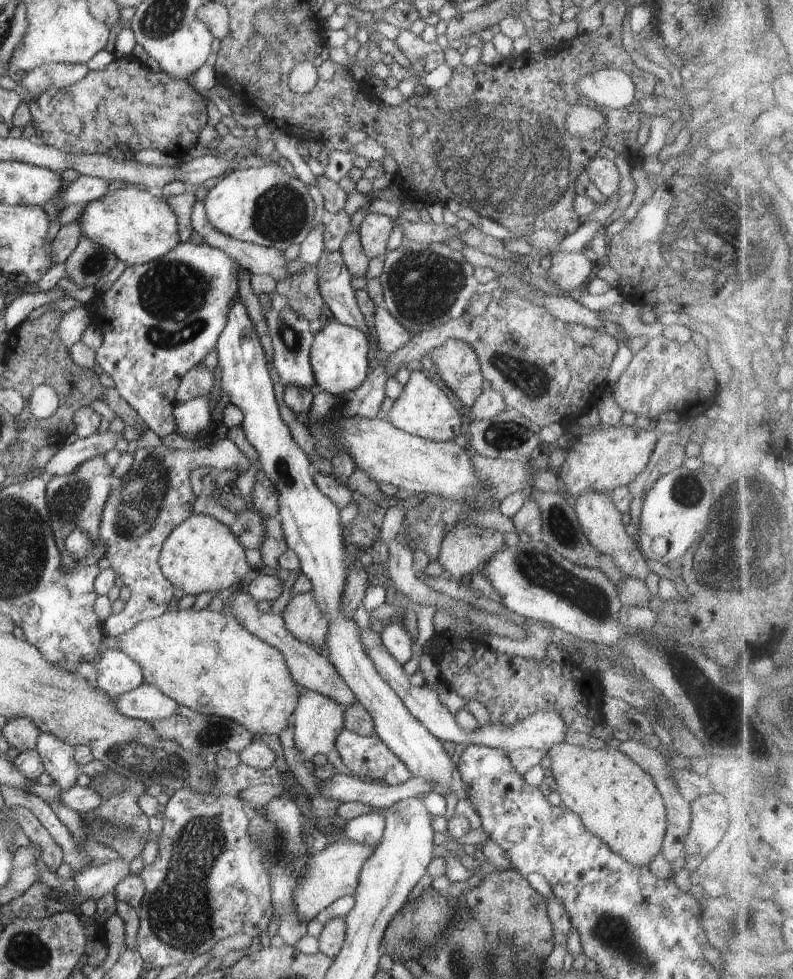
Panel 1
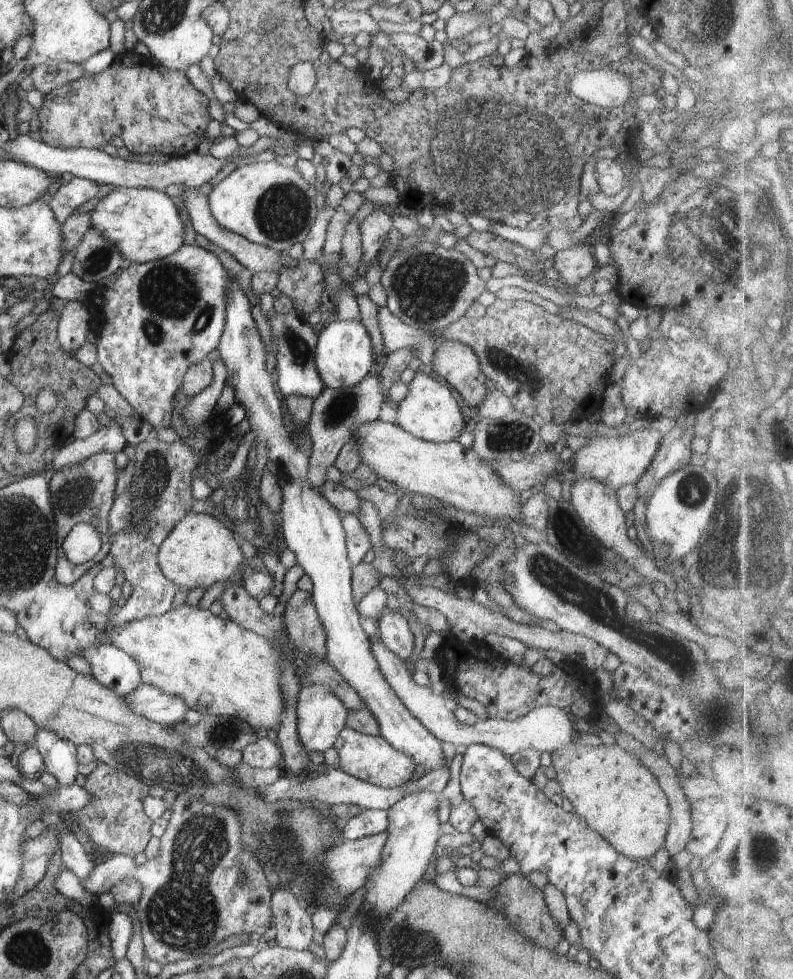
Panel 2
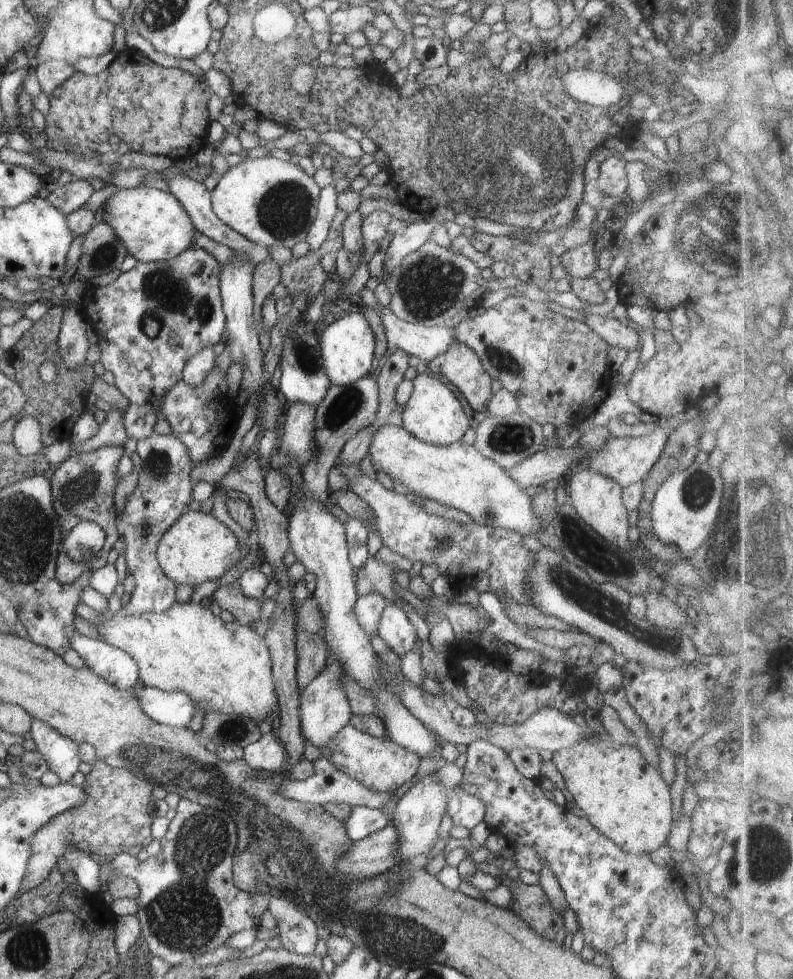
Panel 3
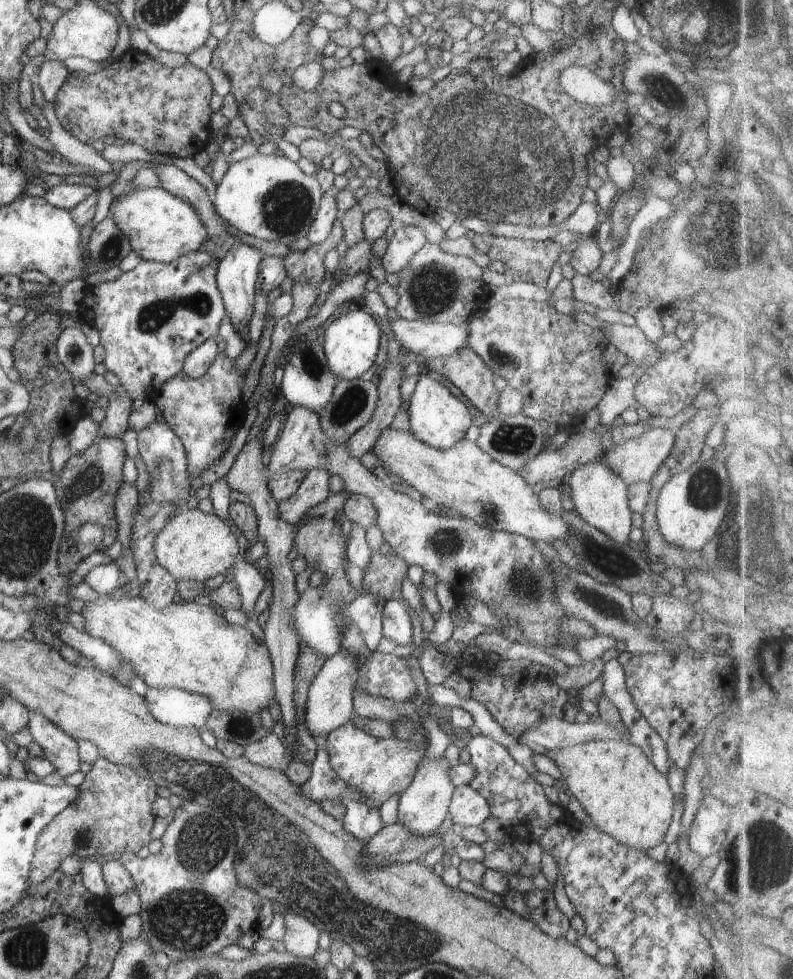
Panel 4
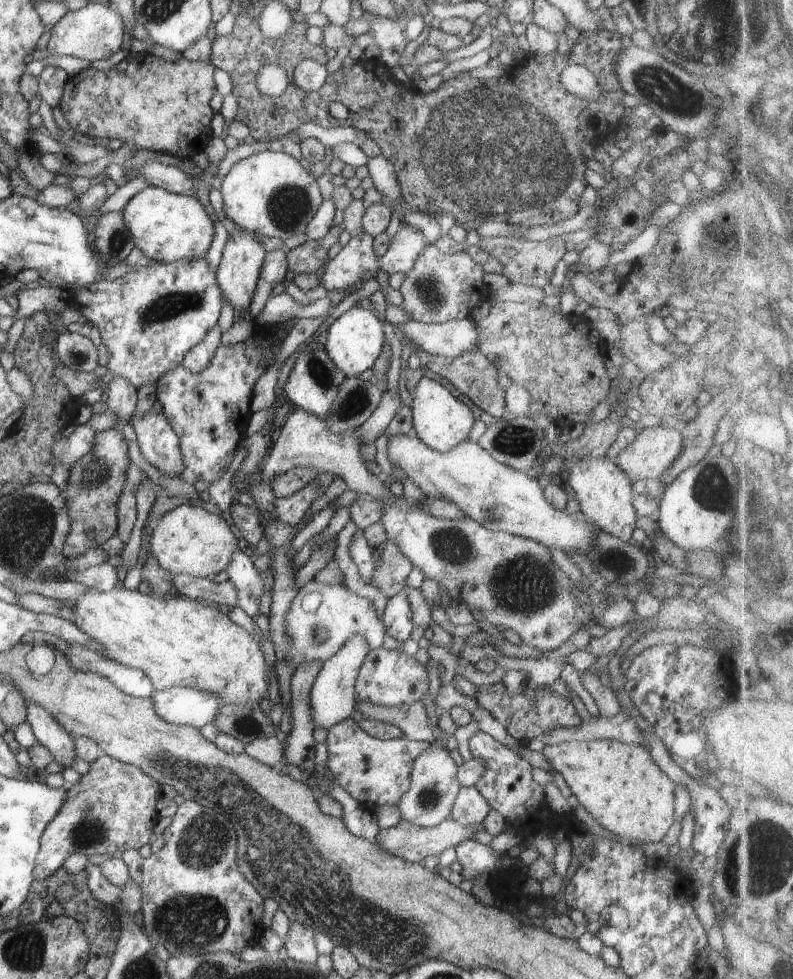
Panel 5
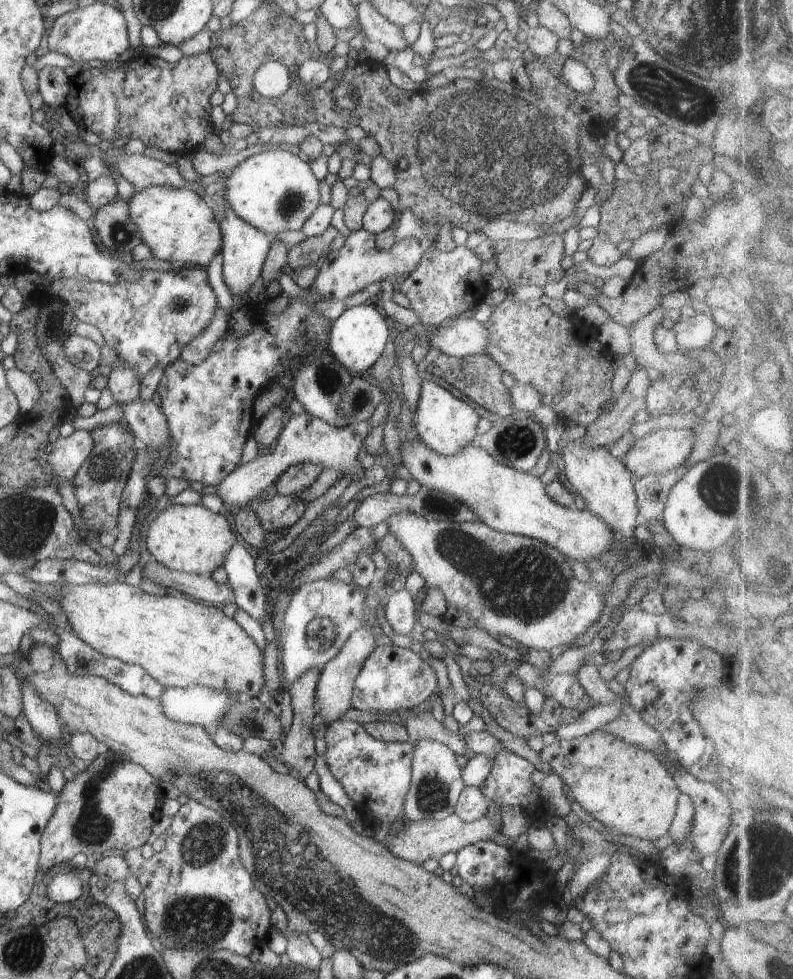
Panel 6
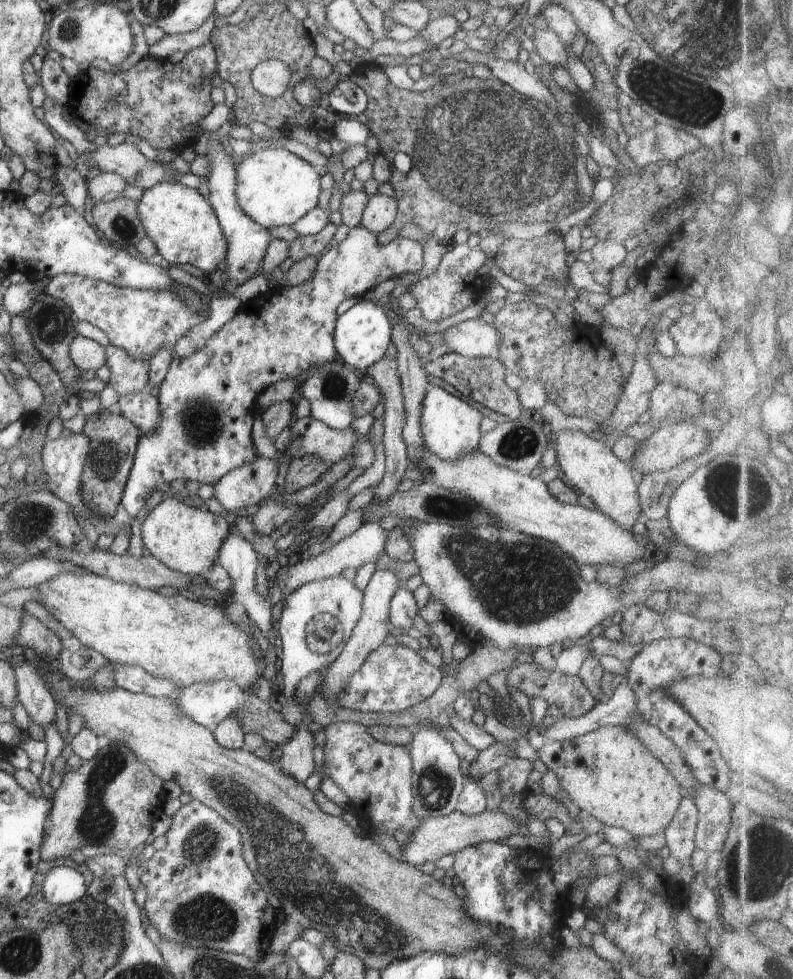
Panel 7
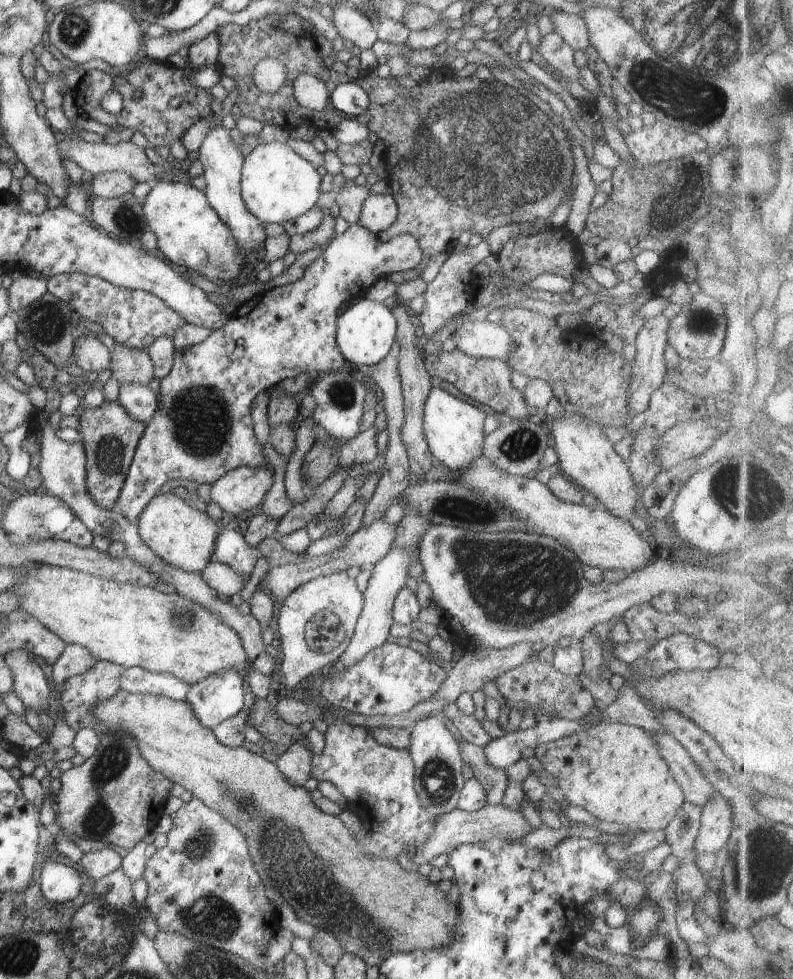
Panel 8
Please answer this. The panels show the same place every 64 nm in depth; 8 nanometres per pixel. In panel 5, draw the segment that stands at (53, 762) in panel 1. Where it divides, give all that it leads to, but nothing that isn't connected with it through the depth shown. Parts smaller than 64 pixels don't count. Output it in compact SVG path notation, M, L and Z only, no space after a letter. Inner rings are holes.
M27 702L27 722L39 744L46 746L52 758L64 769L72 769L76 760L75 742L71 734L41 706Z

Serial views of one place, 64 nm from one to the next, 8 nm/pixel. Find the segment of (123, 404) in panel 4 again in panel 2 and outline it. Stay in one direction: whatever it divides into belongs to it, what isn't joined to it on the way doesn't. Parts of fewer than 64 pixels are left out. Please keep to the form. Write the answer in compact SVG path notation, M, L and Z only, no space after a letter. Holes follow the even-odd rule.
M118 417L104 428L98 429L93 435L85 439L73 438L61 446L51 462L54 473L73 467L96 453L117 453L126 447L126 439L122 435L121 420Z

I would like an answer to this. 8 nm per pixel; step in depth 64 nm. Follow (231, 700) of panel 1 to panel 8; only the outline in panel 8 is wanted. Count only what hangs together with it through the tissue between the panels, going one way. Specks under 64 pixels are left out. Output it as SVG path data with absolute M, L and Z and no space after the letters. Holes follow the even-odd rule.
M38 562L26 564L26 580L6 592L14 592L19 598L18 608L52 630L65 646L76 644L92 652L98 661L176 676L191 686L226 670L238 670L247 683L252 668L250 658L240 636L222 624L218 614L177 593L168 595L154 587L104 580Z

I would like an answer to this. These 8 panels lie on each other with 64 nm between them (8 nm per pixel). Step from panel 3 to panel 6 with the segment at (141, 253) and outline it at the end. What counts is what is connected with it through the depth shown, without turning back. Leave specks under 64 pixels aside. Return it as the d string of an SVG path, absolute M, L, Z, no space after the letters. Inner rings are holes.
M149 186L134 193L129 202L129 215L136 225L141 242L151 250L151 256L166 260L174 266L207 268L222 248L221 226L216 223L209 202L194 191L165 186Z

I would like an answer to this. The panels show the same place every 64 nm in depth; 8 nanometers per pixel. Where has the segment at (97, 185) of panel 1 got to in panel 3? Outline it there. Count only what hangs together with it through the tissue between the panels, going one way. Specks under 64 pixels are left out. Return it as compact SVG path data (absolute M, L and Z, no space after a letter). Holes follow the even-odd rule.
M74 179L51 192L47 201L64 216L68 216L80 207L84 207L92 194L94 194L94 188L88 180Z

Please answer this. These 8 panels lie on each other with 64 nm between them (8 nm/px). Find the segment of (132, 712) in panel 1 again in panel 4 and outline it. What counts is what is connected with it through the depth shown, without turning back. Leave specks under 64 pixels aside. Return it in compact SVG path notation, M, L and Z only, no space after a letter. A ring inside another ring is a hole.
M150 687L143 697L153 717L173 727L204 728L208 713L214 709L208 697L177 688Z

